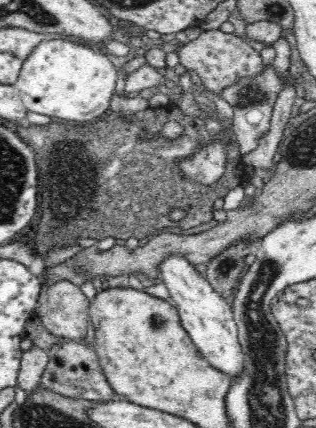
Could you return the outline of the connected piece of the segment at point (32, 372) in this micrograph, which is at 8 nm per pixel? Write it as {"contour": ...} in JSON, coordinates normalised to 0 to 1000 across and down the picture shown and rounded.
{"contour":[[[98,811],[70,827],[57,869],[54,902],[79,918],[101,921],[133,902],[133,879],[152,848],[152,820]]]}

